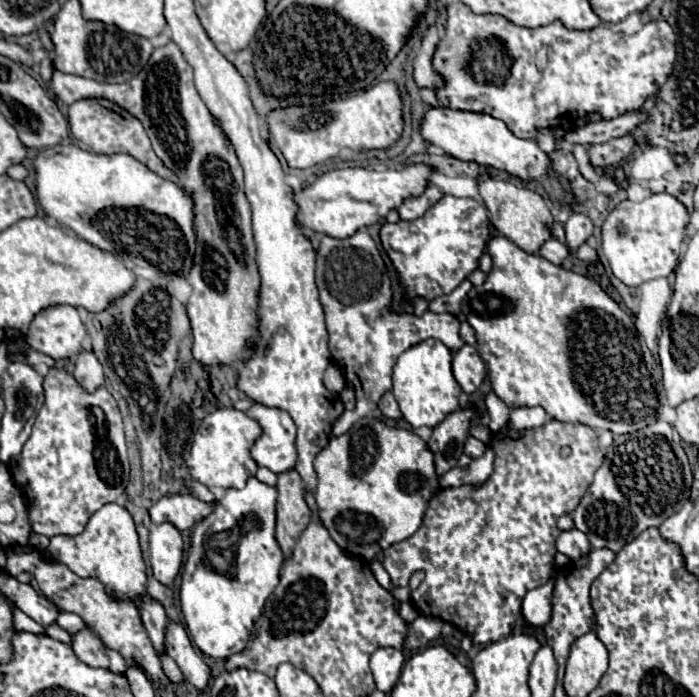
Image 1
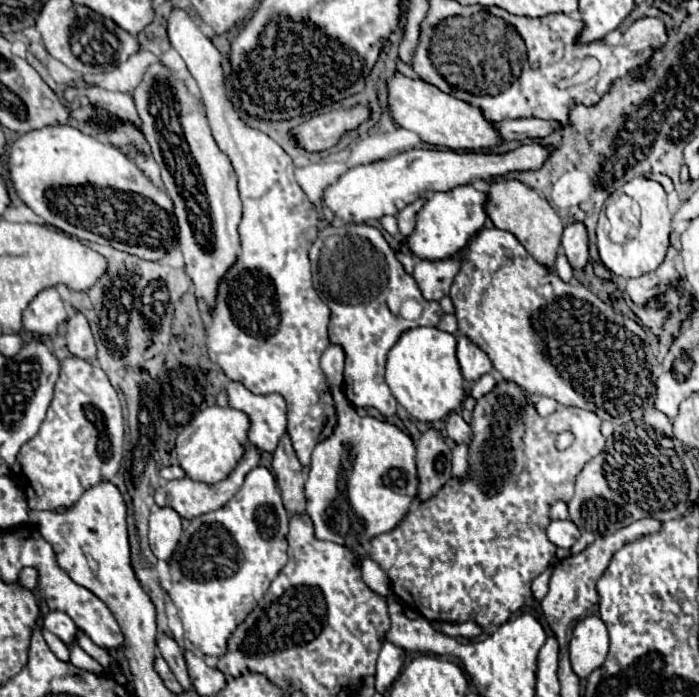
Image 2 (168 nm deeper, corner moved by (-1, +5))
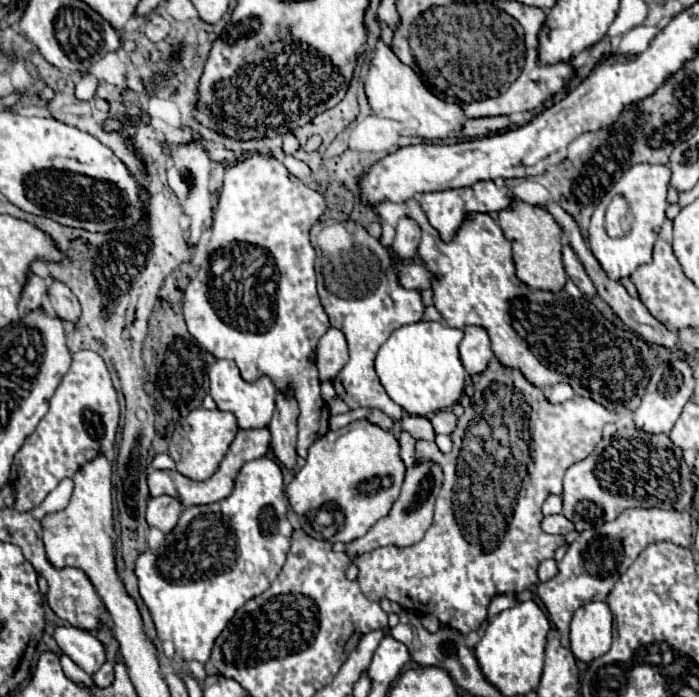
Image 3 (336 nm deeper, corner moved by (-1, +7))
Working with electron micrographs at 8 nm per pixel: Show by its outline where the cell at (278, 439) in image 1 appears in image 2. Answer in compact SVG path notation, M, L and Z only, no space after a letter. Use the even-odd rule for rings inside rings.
M229 381L227 401L231 409L239 409L251 419L249 443L255 443L261 451L273 453L283 431L287 431L287 407L279 393L255 395L239 381Z

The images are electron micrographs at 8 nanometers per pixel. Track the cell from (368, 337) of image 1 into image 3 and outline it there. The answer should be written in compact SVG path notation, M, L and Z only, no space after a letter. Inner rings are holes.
M355 221L341 223L351 235L351 243L343 245L339 253L323 253L317 247L317 291L323 303L325 313L329 315L331 327L345 333L349 343L349 361L343 371L333 381L337 395L347 401L351 409L355 407L375 407L387 413L393 421L403 417L403 409L389 399L383 385L375 373L375 355L377 349L387 341L387 337L401 325L417 323L423 319L425 305L417 289L403 289L395 273L395 257L373 239L363 225Z

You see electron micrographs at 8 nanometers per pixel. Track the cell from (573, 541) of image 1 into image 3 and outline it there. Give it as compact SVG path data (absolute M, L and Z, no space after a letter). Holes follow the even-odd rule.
M549 515L541 521L541 527L545 533L551 533L551 535L567 535L571 533L575 527L569 519L565 519L563 515Z

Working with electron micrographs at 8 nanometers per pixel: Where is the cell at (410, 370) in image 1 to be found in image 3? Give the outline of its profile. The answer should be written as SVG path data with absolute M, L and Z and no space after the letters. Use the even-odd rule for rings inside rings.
M419 321L395 329L395 333L391 333L391 337L381 345L375 359L375 371L387 395L415 417L429 417L453 407L465 387L465 367L461 365L457 351L461 339L461 329L435 321Z

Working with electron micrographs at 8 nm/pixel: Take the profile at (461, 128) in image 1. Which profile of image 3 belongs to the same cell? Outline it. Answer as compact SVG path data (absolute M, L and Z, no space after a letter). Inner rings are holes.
M377 41L375 57L371 61L369 75L365 81L365 93L377 117L401 121L405 125L403 135L413 135L413 137L423 137L423 139L447 139L451 133L459 133L467 121L459 105L443 101L437 95L433 95L421 83L421 77L411 67L403 65L383 41Z

